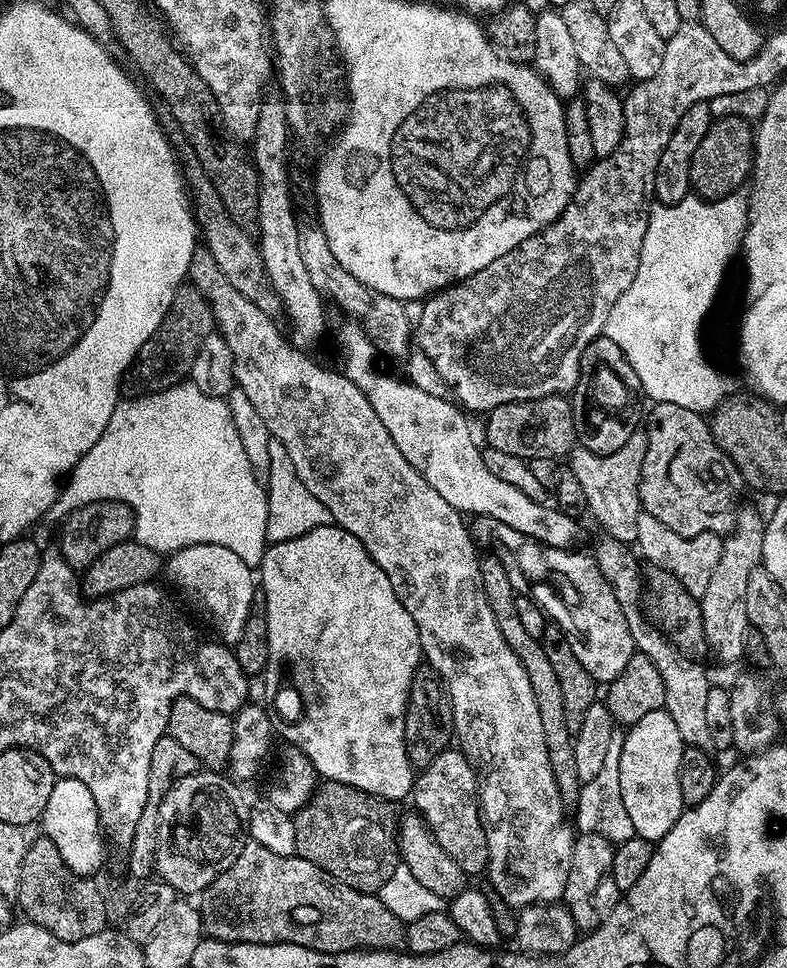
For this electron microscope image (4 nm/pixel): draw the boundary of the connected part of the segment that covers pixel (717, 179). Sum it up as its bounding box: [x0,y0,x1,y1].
[690,116,754,200]

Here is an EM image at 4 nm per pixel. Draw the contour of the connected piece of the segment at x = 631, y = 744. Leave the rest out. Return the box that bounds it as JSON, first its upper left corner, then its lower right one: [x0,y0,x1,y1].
[620,708,686,842]

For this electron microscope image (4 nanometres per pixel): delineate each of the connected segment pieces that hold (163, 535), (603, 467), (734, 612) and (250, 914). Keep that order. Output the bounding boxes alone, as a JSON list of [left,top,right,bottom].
[[54,380,333,570],[570,430,648,545],[699,507,765,664],[198,842,406,952]]

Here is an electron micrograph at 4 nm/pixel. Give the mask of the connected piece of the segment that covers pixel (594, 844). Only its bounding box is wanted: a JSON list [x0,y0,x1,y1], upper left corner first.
[562,832,622,934]

